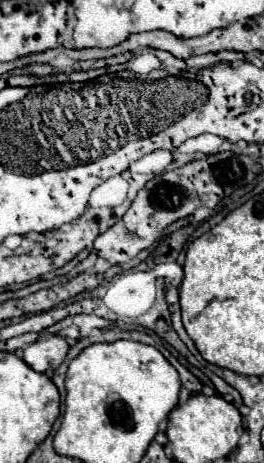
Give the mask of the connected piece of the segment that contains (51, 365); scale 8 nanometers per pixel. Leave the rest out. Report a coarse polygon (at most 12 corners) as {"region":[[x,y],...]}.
{"region":[[58,335],[24,349],[24,361],[40,373],[54,373],[68,353]]}

